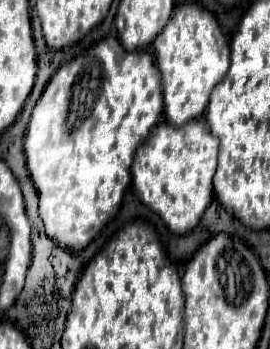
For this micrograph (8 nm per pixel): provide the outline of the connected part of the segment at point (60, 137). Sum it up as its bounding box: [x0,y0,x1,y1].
[25,37,163,251]

